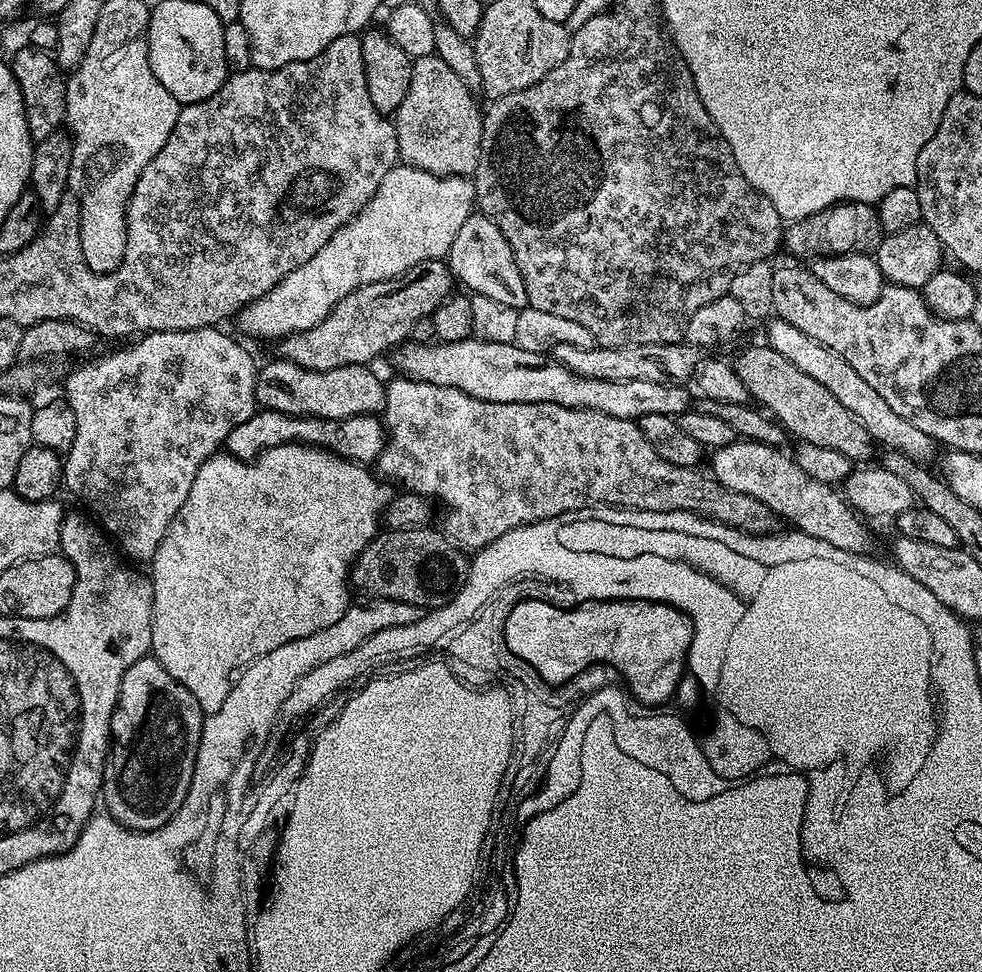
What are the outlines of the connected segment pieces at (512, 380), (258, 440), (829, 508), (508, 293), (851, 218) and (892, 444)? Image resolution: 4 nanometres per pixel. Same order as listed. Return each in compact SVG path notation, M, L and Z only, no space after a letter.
M469 338L458 342L418 344L405 342L391 353L401 377L430 382L434 386L450 386L486 402L507 404L557 404L567 408L589 408L614 418L639 422L646 414L666 414L679 418L689 411L690 396L683 383L642 382L634 378L626 382L606 382L602 378L582 378L551 355L522 350L517 344L486 342Z
M257 410L250 419L234 426L226 441L226 452L239 460L255 460L266 448L283 444L310 444L365 466L371 465L384 448L386 429L379 415L351 416L345 420L327 420L317 416L287 416L281 412Z
M737 439L731 444L715 449L711 453L712 469L710 475L722 486L730 490L738 490L738 494L746 494L762 502L762 506L770 506L781 521L788 520L797 532L805 532L807 536L818 538L822 542L830 542L830 546L838 546L838 550L847 552L871 553L872 536L859 524L848 501L833 485L818 482L810 478L796 464L791 455L779 448L760 444L756 440Z
M473 214L466 218L466 222L462 222L462 230L458 230L454 237L446 263L453 277L469 288L469 293L494 298L494 302L504 302L506 306L517 310L527 305L526 286L522 282L518 262L514 262L510 242L506 242L506 238L489 216Z
M841 202L831 204L828 208L818 210L801 220L793 220L783 229L782 248L790 255L797 256L797 261L811 262L822 256L844 256L848 252L871 253L880 245L882 229L880 227L880 213L873 205L862 202Z
M772 318L767 321L767 324L767 347L778 350L778 354L782 354L786 362L802 370L802 374L808 374L810 378L814 378L814 382L820 382L822 386L826 386L826 390L830 390L830 394L838 398L838 402L868 431L869 437L877 445L885 444L883 446L885 449L900 452L903 456L909 456L921 462L928 462L932 455L933 457L937 455L938 445L930 438L930 434L922 434L922 430L918 430L918 426L912 425L911 422L906 422L902 414L894 414L894 410L890 410L890 406L883 401L882 394L878 394L874 386L870 386L864 378L859 377L854 366L846 362L846 358L822 346L808 334L802 334L802 330L798 330L798 326L790 326L790 322Z

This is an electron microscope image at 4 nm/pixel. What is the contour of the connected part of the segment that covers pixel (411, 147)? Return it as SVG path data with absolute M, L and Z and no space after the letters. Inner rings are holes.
M435 54L418 56L413 59L410 74L410 90L406 90L406 98L402 98L402 106L394 113L396 137L398 138L399 159L418 170L426 170L435 176L467 176L471 177L478 166L480 147L482 146L482 126L484 117L482 108L476 105L473 89L469 88L442 58Z

